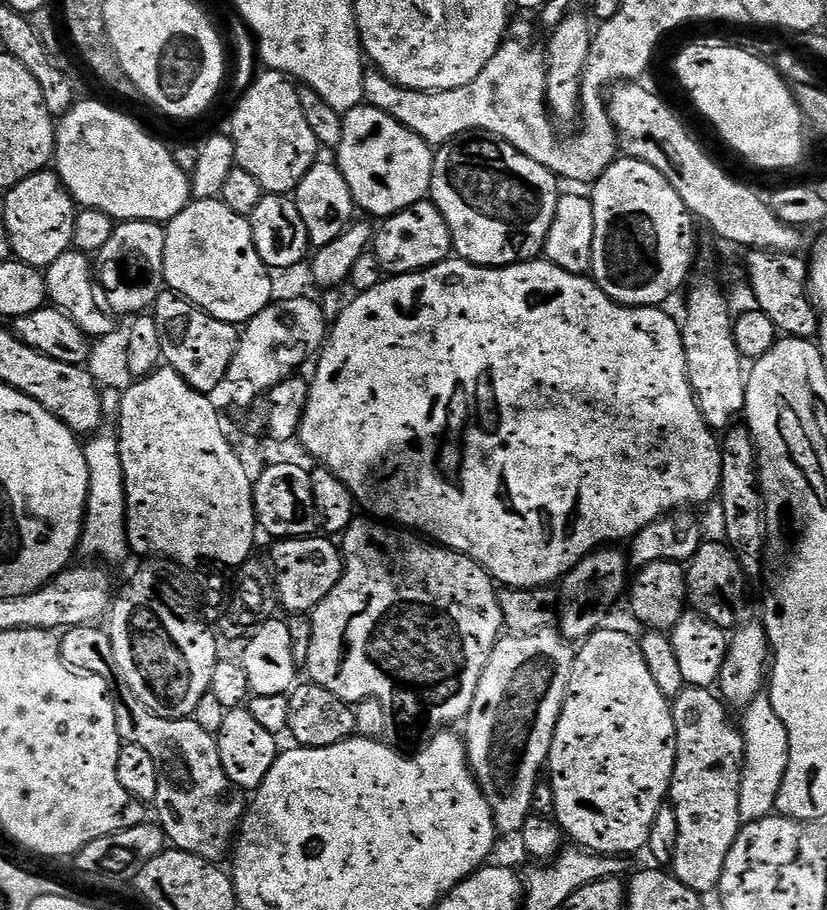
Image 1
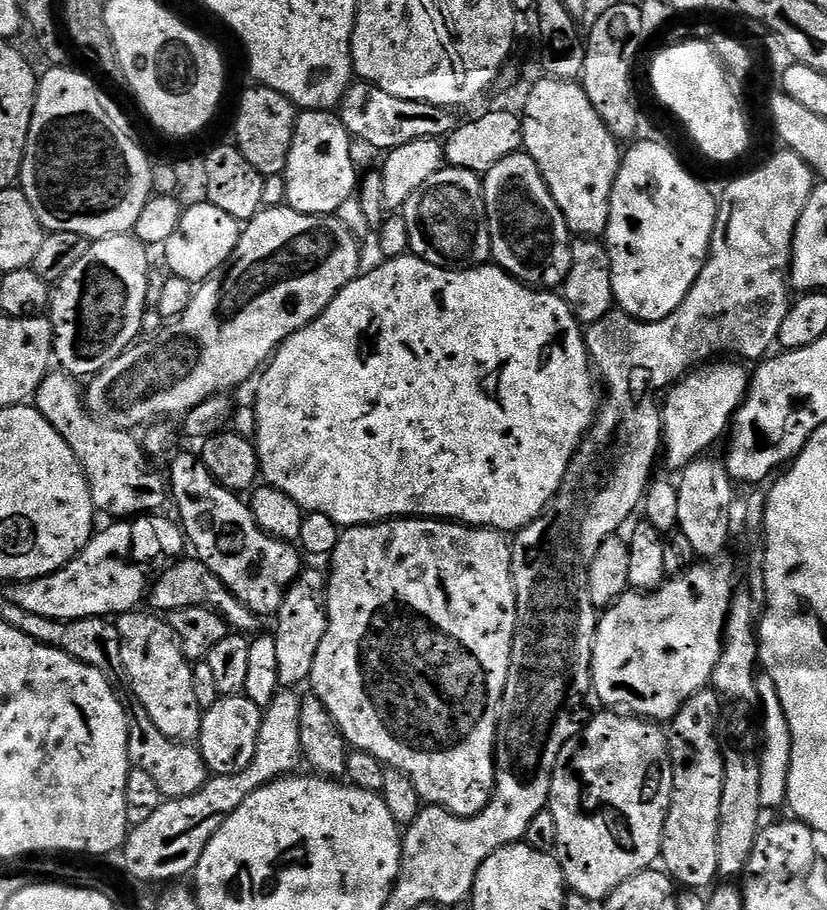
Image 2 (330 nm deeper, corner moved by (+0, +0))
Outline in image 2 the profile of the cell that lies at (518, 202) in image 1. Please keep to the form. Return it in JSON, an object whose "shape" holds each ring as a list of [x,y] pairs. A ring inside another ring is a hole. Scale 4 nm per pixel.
{"shape":[[[523,150],[510,154],[502,158],[502,162],[494,162],[494,166],[483,173],[482,183],[488,225],[492,231],[492,260],[517,280],[537,290],[556,290],[563,286],[566,274],[570,274],[574,236],[562,210],[558,210],[558,202],[554,202],[534,158],[530,158]]]}

